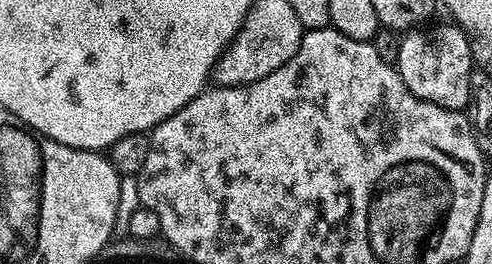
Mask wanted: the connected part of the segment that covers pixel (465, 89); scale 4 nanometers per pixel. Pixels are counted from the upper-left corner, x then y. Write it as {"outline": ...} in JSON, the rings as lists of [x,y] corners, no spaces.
{"outline":[[[408,29],[399,40],[400,52],[396,65],[410,93],[426,103],[444,107],[447,111],[463,112],[468,105],[474,64],[468,45],[455,45],[450,53],[440,54],[426,47],[426,39],[418,29]]]}

